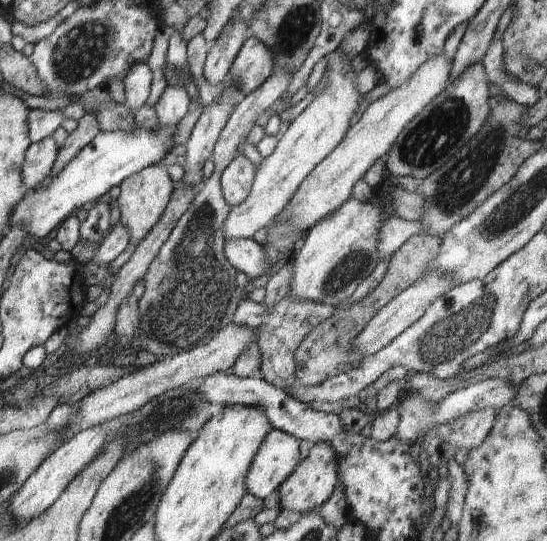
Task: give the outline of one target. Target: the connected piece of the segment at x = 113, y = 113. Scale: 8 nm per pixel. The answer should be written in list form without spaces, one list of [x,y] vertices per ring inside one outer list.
[[[101,85],[94,90],[85,91],[78,95],[66,95],[73,101],[82,104],[85,113],[91,113],[100,131],[133,131],[137,122],[130,108],[126,104],[113,101],[107,86]]]

